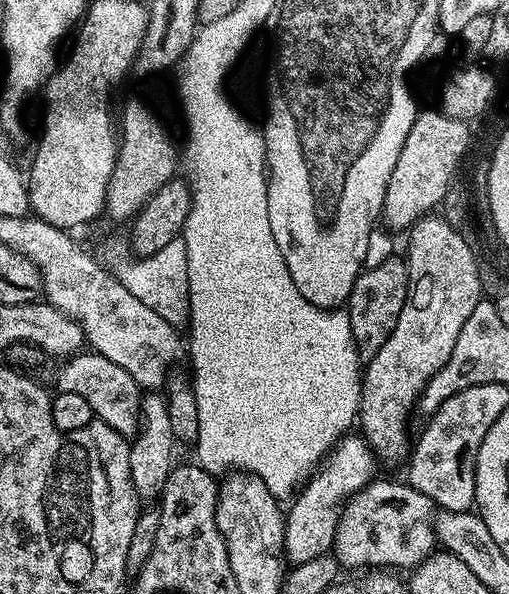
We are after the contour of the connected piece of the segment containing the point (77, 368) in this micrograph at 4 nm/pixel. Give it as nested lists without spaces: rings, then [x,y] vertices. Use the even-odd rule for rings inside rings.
[[[77,352],[68,360],[60,363],[62,366],[61,371],[57,374],[56,389],[60,392],[79,392],[79,396],[83,396],[83,400],[87,400],[87,404],[91,404],[96,421],[105,422],[112,430],[123,435],[126,440],[132,439],[137,432],[137,423],[141,421],[142,387],[138,386],[131,376],[131,372],[123,372],[123,368],[119,368],[119,364],[107,360],[107,356],[96,352],[85,353]]]

